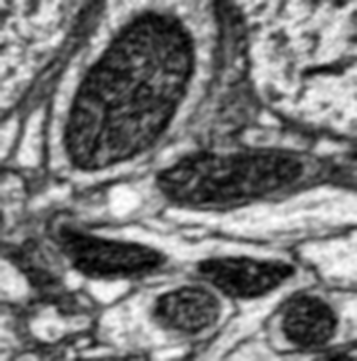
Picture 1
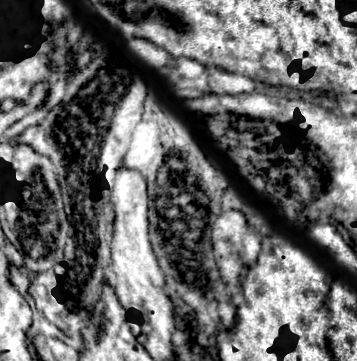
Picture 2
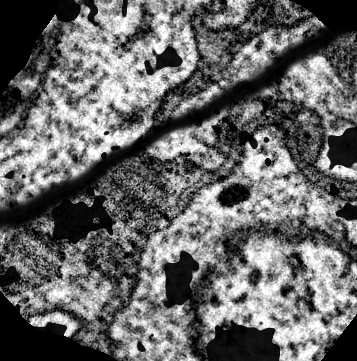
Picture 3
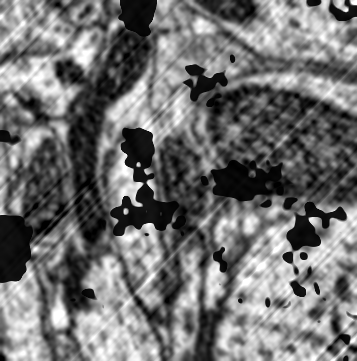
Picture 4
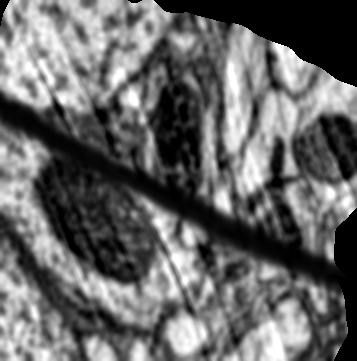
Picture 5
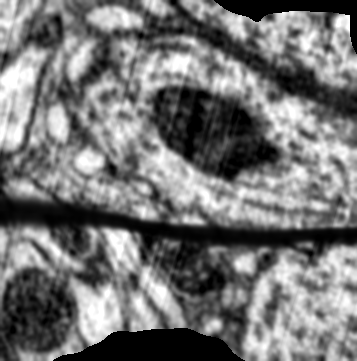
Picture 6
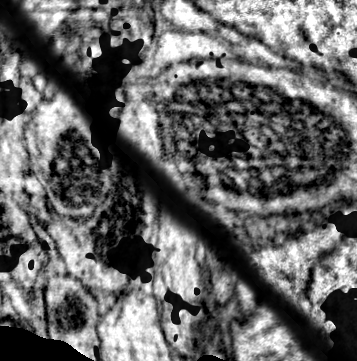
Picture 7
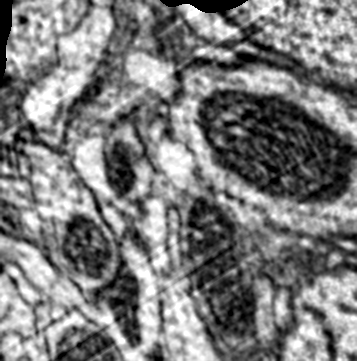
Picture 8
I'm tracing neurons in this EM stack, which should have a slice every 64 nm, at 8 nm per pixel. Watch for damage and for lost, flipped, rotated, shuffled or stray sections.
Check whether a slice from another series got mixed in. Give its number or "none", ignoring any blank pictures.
3

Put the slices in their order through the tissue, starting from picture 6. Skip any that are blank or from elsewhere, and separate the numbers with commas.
6, 5, 8, 1, 7, 2, 4

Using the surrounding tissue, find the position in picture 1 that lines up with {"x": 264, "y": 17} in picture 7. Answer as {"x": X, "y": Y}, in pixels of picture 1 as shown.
{"x": 21, "y": 63}

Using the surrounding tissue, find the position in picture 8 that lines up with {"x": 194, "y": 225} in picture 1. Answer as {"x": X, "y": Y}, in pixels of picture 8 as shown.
{"x": 164, "y": 233}

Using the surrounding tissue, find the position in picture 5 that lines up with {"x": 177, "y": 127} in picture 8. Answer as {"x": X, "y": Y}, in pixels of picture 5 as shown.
{"x": 175, "y": 262}

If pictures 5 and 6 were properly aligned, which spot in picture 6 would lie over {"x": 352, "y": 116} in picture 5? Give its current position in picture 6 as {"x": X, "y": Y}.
{"x": 29, "y": 354}

